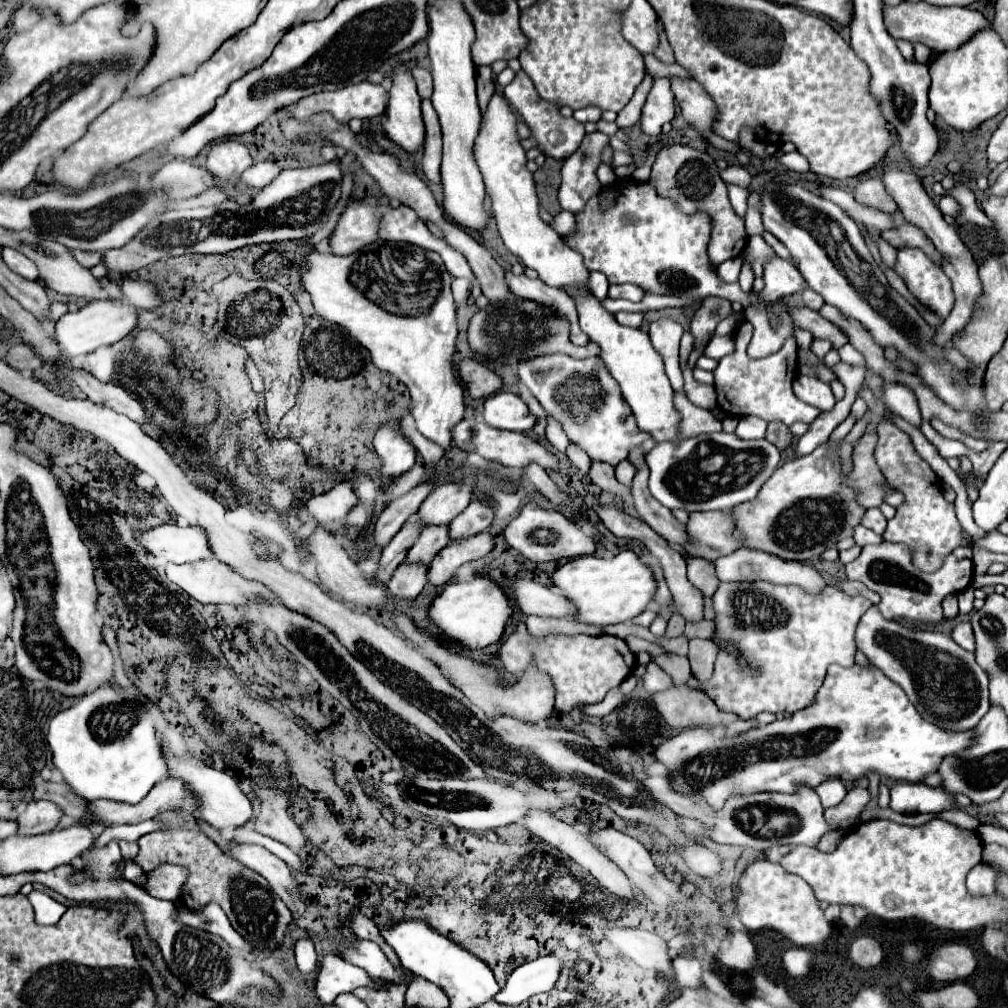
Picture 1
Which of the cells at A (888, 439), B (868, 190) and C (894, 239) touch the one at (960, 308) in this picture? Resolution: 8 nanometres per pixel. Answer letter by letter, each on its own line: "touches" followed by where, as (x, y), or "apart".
A: apart
B: touches (889, 194)
C: touches (925, 234)

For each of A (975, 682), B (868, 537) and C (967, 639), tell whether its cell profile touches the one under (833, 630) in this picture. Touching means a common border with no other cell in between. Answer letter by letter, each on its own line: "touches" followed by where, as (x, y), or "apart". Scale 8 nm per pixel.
A: touches (857, 625)
B: apart
C: apart

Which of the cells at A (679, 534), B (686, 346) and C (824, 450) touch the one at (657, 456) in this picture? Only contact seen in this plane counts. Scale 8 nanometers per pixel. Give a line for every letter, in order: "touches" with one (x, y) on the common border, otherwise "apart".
A: touches (649, 489)
B: apart
C: touches (760, 489)

